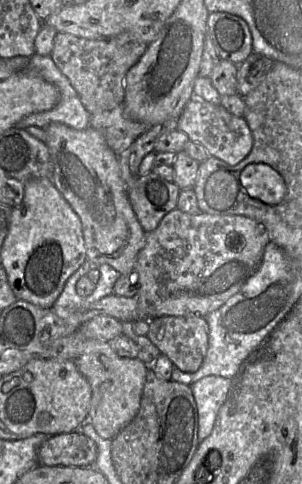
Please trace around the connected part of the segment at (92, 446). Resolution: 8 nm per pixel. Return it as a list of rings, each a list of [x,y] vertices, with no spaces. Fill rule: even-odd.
[[[73,431],[46,440],[39,449],[38,464],[94,467],[97,455],[96,443],[84,433]]]

